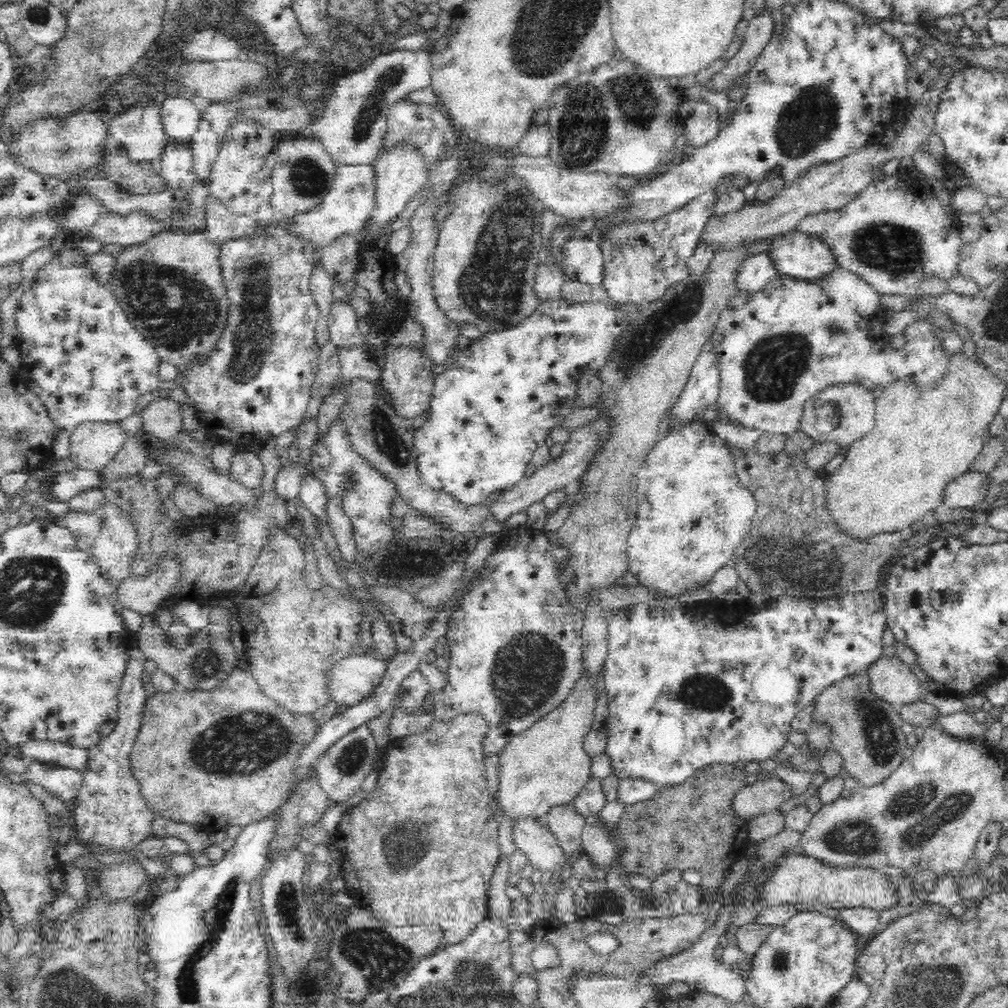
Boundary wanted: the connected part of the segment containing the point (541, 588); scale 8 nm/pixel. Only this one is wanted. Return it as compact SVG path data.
M528 525L504 531L495 551L484 563L495 564L495 571L464 597L461 610L451 616L444 639L450 652L447 684L431 697L432 719L444 724L462 714L482 713L491 729L482 742L484 758L500 756L513 736L562 704L584 670L584 610L573 604L566 587L558 579L557 561L563 553L560 544Z

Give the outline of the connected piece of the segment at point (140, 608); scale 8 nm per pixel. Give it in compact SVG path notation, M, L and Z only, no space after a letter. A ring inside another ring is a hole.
M168 559L159 573L148 576L131 575L122 579L117 587L118 602L128 610L134 610L141 616L155 612L168 601L174 582L178 578L178 562Z

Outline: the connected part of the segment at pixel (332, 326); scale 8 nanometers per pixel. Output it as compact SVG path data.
M335 299L332 302L327 325L331 332L331 342L334 345L358 344L365 336L358 329L358 319L345 299Z

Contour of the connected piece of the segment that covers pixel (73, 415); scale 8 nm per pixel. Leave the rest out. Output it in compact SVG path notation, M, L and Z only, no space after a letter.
M64 246L58 254L39 270L34 277L34 283L30 290L26 290L21 295L21 298L16 304L16 326L18 329L18 334L13 339L11 346L16 347L20 351L20 357L24 362L26 368L29 369L31 376L40 385L40 396L43 403L46 405L52 420L56 423L58 427L59 437L57 438L56 444L56 459L60 460L63 458L71 457L69 450L68 440L72 436L72 432L78 424L86 422L88 420L95 420L96 422L120 422L128 416L132 416L134 410L136 410L136 402L140 396L144 394L150 394L154 390L159 390L160 388L160 374L158 373L158 368L160 368L161 356L159 352L156 352L156 346L152 340L144 338L136 326L128 320L128 311L122 307L122 303L118 301L118 297L114 294L114 291L109 287L108 284L104 284L97 279L97 272L91 267L91 262L86 254L86 249L80 246Z

